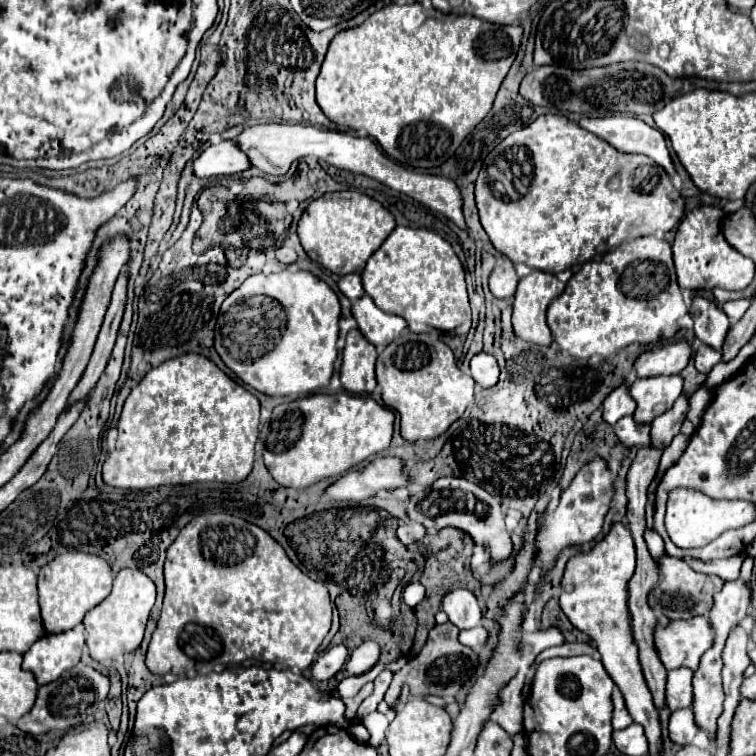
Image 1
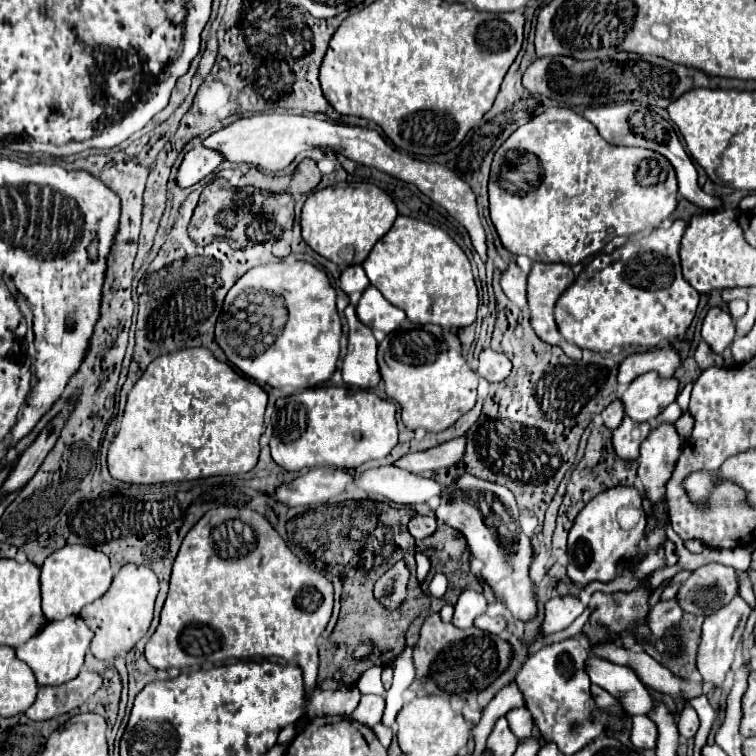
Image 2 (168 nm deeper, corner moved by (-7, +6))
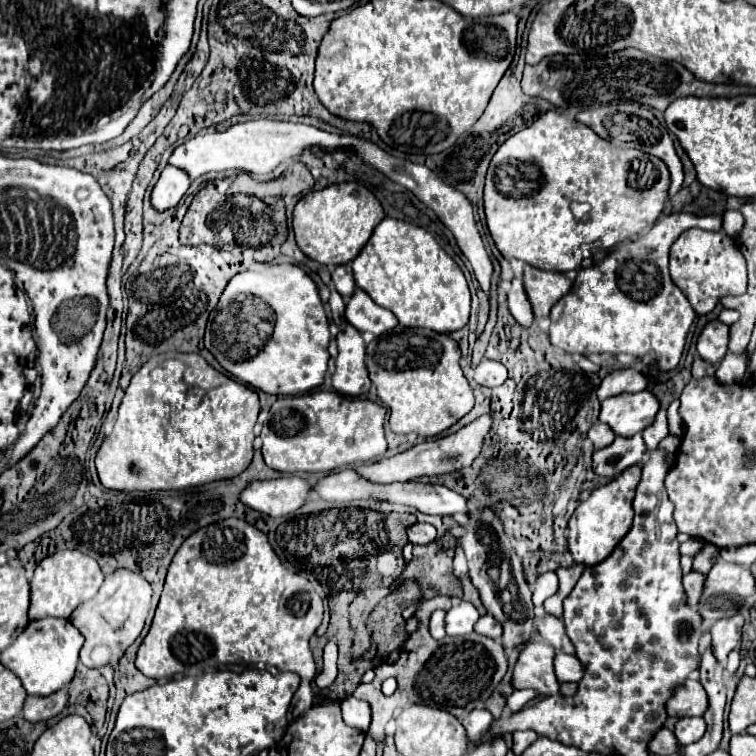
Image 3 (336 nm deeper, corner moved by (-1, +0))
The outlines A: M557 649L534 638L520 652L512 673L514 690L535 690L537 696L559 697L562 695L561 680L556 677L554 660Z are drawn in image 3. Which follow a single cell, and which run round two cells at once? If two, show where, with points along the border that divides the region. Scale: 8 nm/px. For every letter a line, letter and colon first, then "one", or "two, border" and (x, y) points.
A: one

